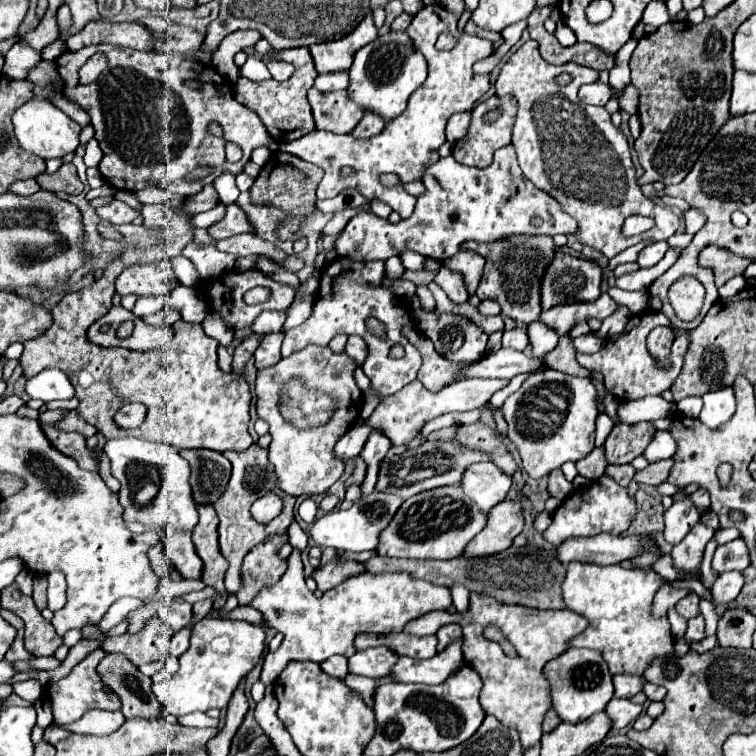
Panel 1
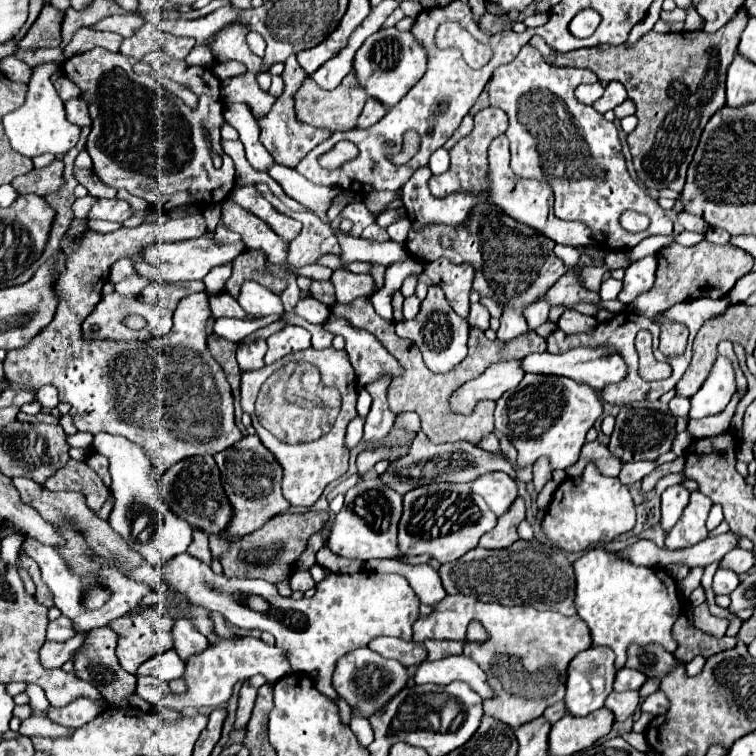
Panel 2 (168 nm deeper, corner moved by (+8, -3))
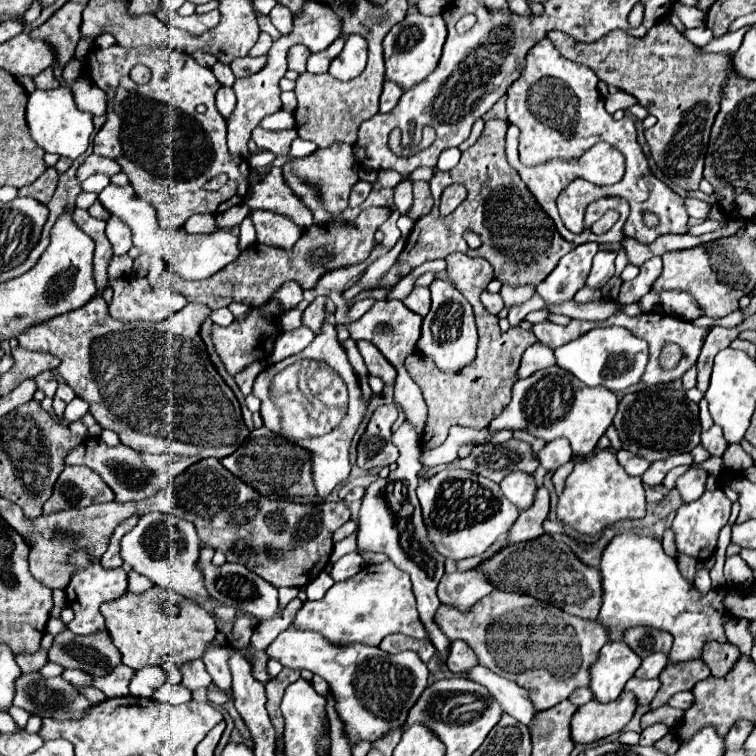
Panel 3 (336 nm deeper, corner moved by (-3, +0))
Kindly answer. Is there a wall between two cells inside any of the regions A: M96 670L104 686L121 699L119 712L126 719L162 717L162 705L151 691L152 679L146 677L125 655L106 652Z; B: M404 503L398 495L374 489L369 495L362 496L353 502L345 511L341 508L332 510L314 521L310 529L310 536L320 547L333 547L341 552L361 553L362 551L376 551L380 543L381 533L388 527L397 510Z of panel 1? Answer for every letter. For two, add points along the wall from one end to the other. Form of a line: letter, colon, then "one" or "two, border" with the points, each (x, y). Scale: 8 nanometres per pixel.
A: one
B: one

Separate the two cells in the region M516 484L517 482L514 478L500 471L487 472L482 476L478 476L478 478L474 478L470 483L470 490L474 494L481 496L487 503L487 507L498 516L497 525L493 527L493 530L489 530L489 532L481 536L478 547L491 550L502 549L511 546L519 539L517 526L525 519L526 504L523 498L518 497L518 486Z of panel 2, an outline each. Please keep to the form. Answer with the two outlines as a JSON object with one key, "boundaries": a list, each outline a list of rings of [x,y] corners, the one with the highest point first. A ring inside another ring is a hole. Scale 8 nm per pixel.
{"boundaries":[[[[491,471],[474,478],[470,490],[485,500],[496,516],[502,516],[518,498],[518,486],[514,478],[500,471]]],[[[518,497],[513,505],[502,516],[498,516],[498,522],[493,530],[483,534],[478,542],[478,547],[486,549],[502,549],[511,546],[519,539],[517,526],[525,519],[525,501]]]]}

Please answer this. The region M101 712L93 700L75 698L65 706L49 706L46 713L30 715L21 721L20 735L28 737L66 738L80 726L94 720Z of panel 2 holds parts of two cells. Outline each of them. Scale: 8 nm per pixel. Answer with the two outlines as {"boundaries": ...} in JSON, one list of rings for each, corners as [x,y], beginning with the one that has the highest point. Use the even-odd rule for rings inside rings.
{"boundaries":[[[[79,697],[65,706],[56,707],[50,705],[49,709],[46,710],[46,716],[56,724],[79,729],[80,726],[94,720],[100,712],[101,709],[99,709],[96,702]]],[[[46,713],[30,715],[21,721],[20,735],[28,737],[66,738],[73,735],[76,728],[63,726],[51,721]]]]}

